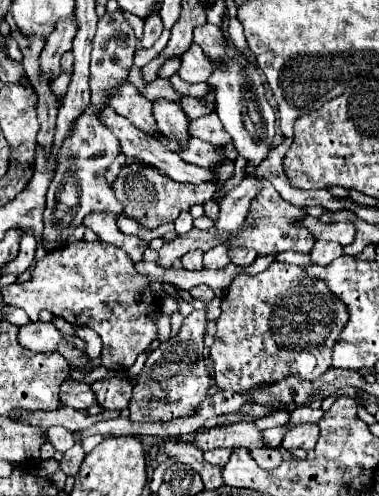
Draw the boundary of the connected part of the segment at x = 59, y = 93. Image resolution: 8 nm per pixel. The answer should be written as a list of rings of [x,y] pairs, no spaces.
[[[61,73],[57,79],[49,81],[49,87],[51,87],[53,95],[57,97],[57,105],[59,107],[61,107],[61,99],[65,99],[65,91],[69,87],[69,81],[71,81],[71,75],[67,75],[67,73]]]

